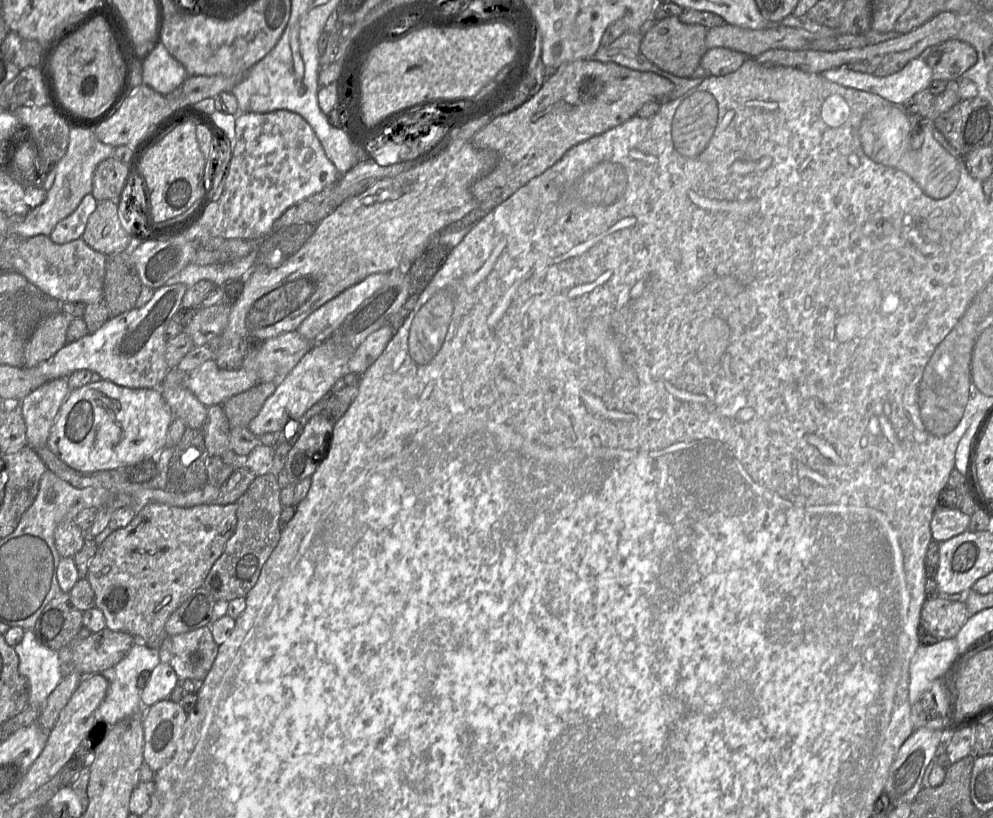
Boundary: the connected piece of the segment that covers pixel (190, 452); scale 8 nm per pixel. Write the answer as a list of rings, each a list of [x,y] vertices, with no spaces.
[[[187,428],[180,441],[173,446],[166,476],[166,491],[187,494],[201,490],[208,484],[206,461],[209,457],[201,429]]]

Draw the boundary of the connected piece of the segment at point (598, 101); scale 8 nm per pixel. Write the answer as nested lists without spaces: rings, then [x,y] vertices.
[[[594,59],[576,60],[562,64],[554,74],[549,75],[541,89],[510,113],[497,116],[471,139],[476,148],[495,152],[498,161],[487,175],[477,179],[471,186],[476,207],[462,219],[450,224],[449,228],[465,228],[477,223],[488,212],[509,198],[520,187],[534,177],[541,175],[558,162],[575,145],[619,126],[637,115],[647,102],[659,102],[667,98],[675,88],[668,79],[653,72],[632,70],[614,62],[600,62]]]

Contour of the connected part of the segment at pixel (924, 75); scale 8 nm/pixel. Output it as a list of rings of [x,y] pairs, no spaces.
[[[921,58],[911,60],[902,70],[886,77],[846,68],[829,69],[823,75],[831,82],[877,94],[897,104],[904,104],[914,94],[928,88],[933,80],[931,68]]]

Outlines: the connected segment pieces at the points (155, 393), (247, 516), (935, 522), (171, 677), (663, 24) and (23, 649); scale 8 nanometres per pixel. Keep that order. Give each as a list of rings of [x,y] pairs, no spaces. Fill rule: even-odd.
[[[100,380],[70,391],[51,427],[47,446],[62,462],[79,472],[125,469],[157,455],[168,445],[168,430],[173,418],[159,387],[128,388]]]
[[[271,472],[258,475],[246,492],[236,501],[237,525],[235,532],[227,541],[223,553],[215,561],[207,574],[203,586],[216,601],[231,601],[245,597],[255,586],[262,568],[277,546],[282,526],[281,487],[277,475]]]
[[[938,499],[938,506],[934,511],[932,521],[931,521],[931,531],[932,531],[932,539],[936,540],[937,542],[943,542],[945,540],[948,540],[956,535],[959,535],[966,531],[969,527],[970,523],[970,516],[964,514],[962,511],[960,511],[958,508],[946,508],[946,507],[940,507],[939,506],[939,499]]]
[[[161,662],[151,672],[151,677],[141,690],[141,704],[150,707],[155,703],[169,698],[173,688],[179,682],[174,669],[167,663]]]
[[[669,17],[657,21],[643,35],[640,45],[642,54],[660,69],[681,78],[689,78],[708,51],[705,40],[707,28],[702,25],[689,25],[681,22],[679,17]]]
[[[25,630],[22,641],[14,649],[19,656],[19,672],[26,678],[29,685],[28,706],[42,709],[48,697],[64,677],[59,662],[59,653],[39,643],[32,630]]]

